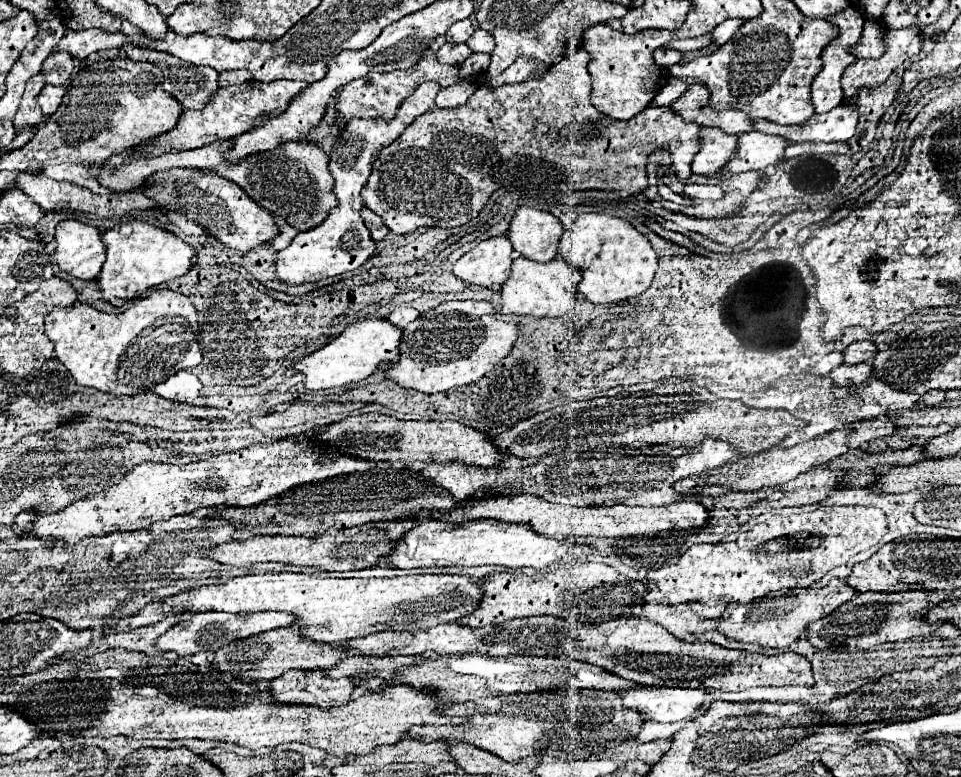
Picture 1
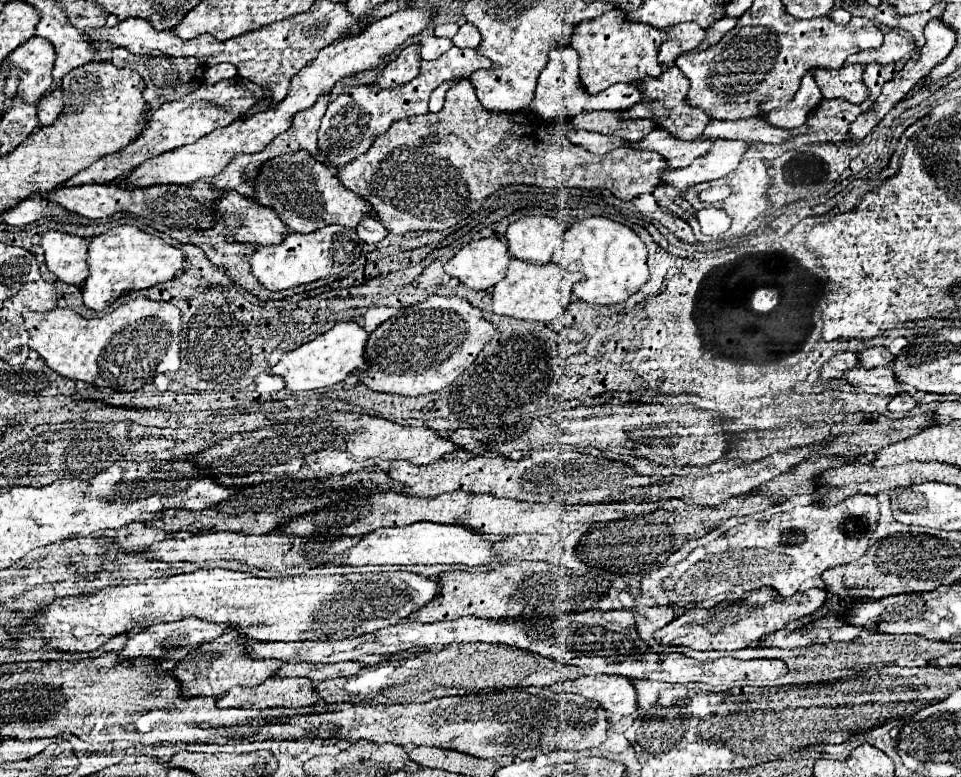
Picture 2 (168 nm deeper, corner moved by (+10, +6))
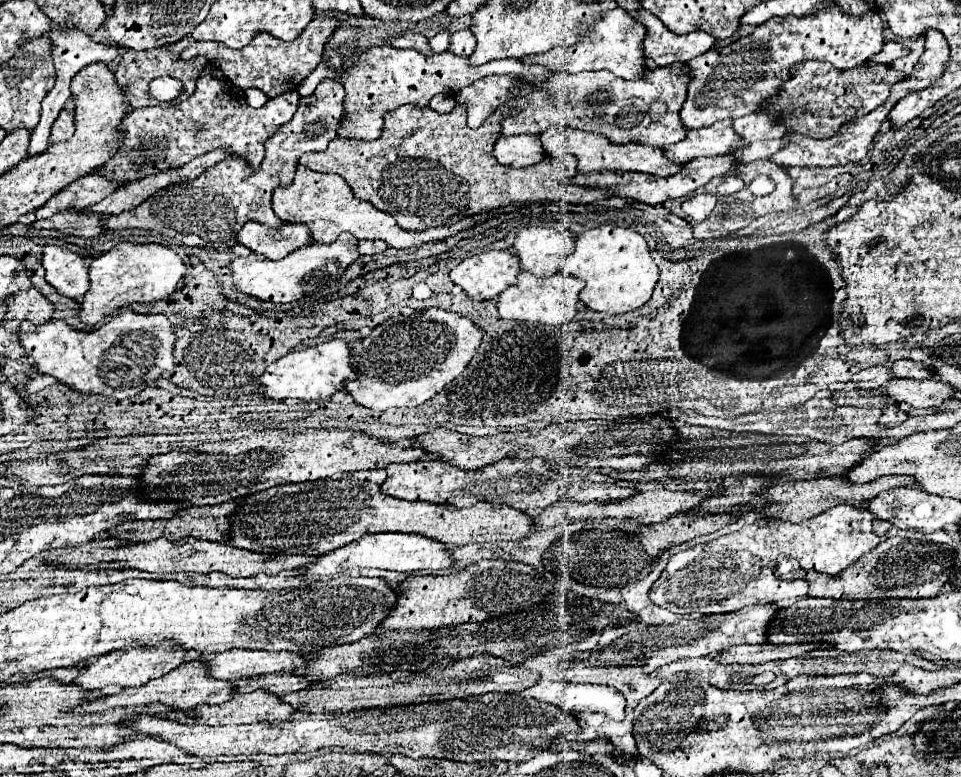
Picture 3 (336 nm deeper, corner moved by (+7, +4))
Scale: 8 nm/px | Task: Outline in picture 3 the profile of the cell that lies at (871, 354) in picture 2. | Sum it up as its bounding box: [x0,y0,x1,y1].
[891,360,929,378]

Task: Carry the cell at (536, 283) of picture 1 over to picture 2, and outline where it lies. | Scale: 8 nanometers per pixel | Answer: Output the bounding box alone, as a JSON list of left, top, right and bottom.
[492,260,582,320]

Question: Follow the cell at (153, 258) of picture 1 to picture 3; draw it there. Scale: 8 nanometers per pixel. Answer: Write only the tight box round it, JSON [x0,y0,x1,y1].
[79,242,187,326]

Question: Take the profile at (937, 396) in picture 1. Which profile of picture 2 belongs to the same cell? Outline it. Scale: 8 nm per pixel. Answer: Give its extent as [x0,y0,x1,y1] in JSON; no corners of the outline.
[886,392,916,412]

